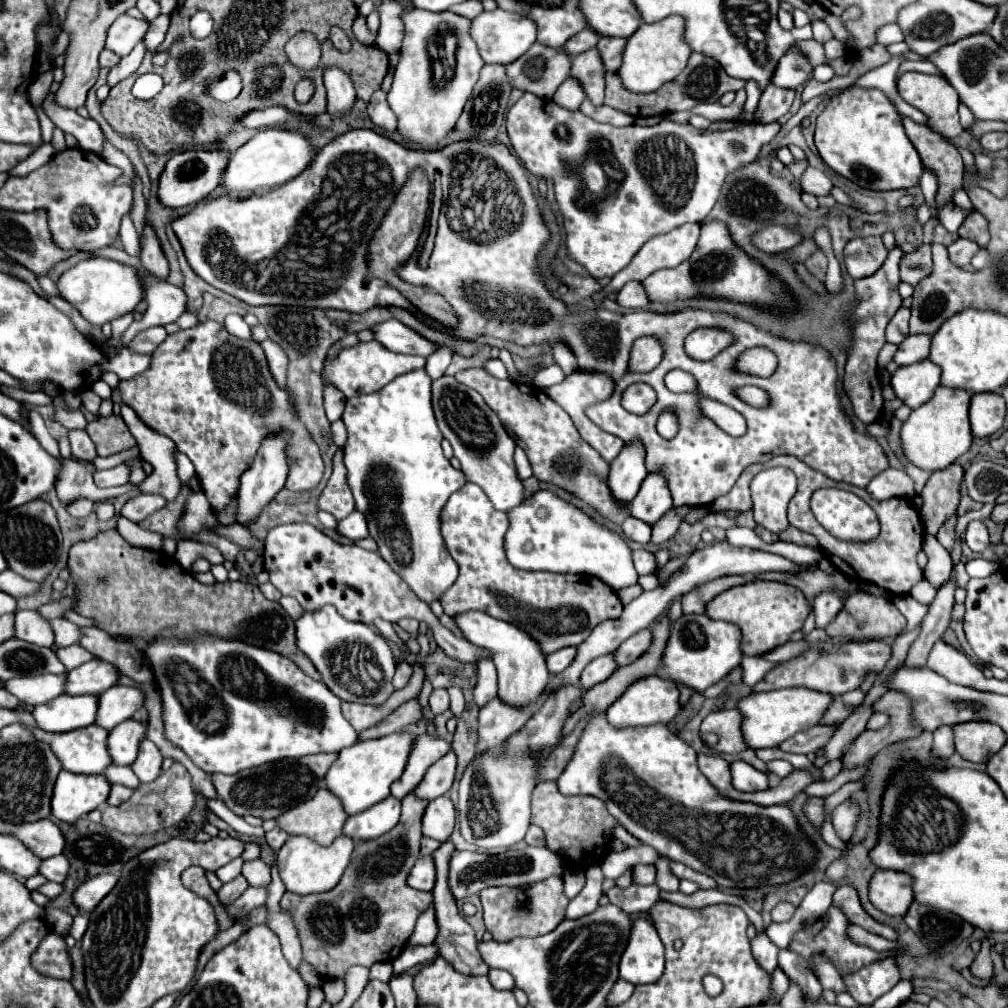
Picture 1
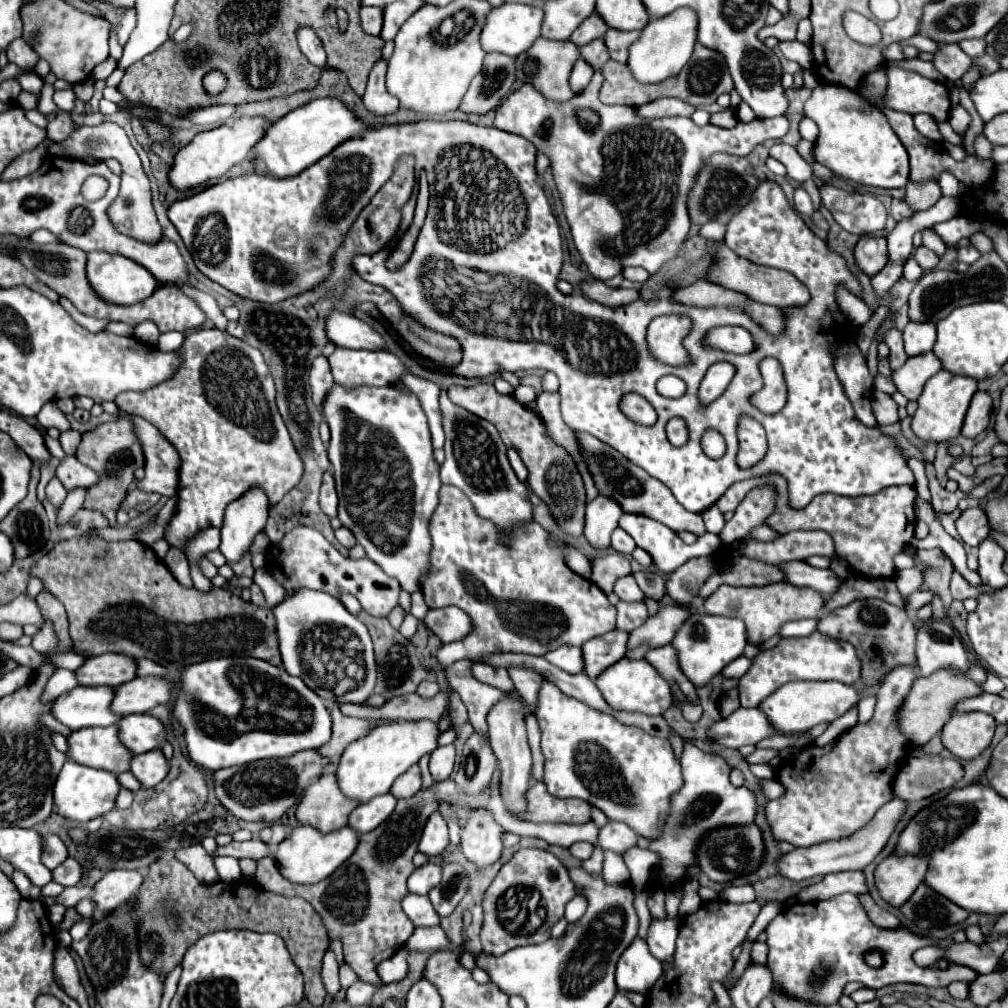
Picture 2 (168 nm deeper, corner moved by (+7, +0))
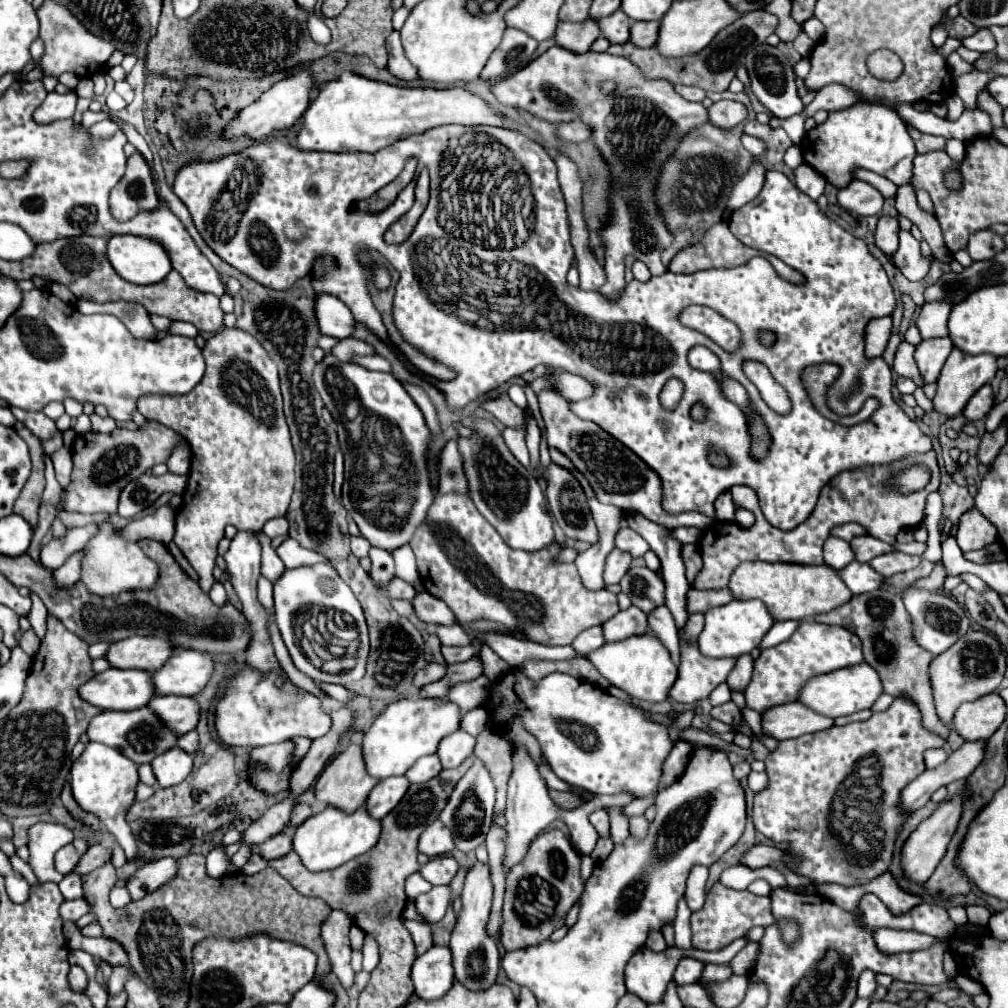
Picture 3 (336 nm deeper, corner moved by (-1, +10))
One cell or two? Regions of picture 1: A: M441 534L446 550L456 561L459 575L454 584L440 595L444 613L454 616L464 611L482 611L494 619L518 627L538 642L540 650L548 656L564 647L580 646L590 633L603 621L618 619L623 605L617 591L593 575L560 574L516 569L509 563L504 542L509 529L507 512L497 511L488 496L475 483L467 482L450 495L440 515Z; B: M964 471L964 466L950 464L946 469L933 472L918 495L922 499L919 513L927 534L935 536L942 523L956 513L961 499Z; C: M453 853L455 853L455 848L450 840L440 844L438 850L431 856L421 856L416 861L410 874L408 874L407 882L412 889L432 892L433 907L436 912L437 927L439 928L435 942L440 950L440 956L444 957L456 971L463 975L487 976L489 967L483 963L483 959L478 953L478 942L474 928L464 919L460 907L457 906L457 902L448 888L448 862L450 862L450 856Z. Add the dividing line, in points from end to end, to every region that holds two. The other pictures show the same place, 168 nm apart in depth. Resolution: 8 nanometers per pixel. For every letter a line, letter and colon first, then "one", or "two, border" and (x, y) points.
A: one
B: one
C: two, border (430, 856), (433, 858), (435, 865), (435, 884), (432, 891)

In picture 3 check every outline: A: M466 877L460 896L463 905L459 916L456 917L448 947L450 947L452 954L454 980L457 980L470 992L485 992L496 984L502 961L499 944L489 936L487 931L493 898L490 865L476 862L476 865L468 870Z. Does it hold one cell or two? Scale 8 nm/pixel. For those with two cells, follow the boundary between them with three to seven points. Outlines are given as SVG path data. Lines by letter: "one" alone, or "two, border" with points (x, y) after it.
A: one

